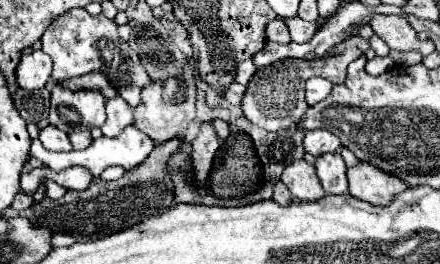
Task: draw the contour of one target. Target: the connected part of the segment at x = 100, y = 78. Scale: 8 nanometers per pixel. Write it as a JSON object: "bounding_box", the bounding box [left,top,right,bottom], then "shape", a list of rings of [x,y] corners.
{"bounding_box":[60,72,118,98],"shape":[[[92,72],[92,74],[86,74],[86,76],[80,76],[80,78],[70,78],[70,80],[64,80],[60,82],[64,88],[68,90],[98,90],[102,92],[106,98],[114,98],[118,96],[118,92],[110,86],[106,74],[102,72]]]}

